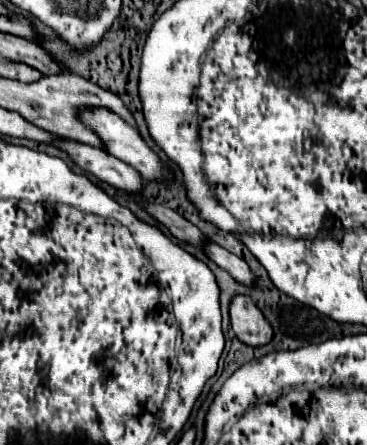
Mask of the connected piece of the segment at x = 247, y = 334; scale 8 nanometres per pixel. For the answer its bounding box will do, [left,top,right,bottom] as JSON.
[230,295,272,347]

